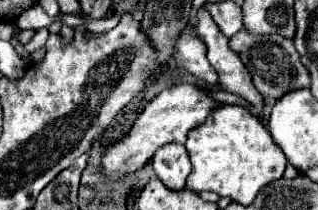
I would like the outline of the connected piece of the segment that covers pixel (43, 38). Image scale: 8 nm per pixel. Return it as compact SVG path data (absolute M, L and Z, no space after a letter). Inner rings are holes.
M42 28L36 31L34 37L25 45L26 51L31 54L38 48L45 46L49 34L50 33L47 33L47 28Z

